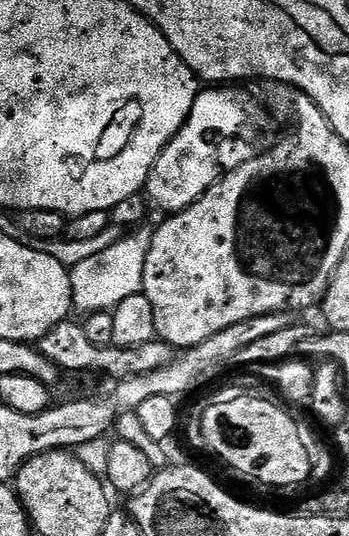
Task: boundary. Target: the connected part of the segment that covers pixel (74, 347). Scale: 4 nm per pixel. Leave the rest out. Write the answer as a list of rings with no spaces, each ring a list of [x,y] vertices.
[[[65,321],[54,325],[50,333],[38,340],[40,351],[46,359],[59,367],[61,372],[97,371],[100,375],[109,375],[112,381],[142,377],[142,373],[154,373],[154,369],[162,369],[170,365],[174,358],[174,349],[160,339],[150,341],[137,347],[99,347],[86,337],[86,329],[79,322]]]

